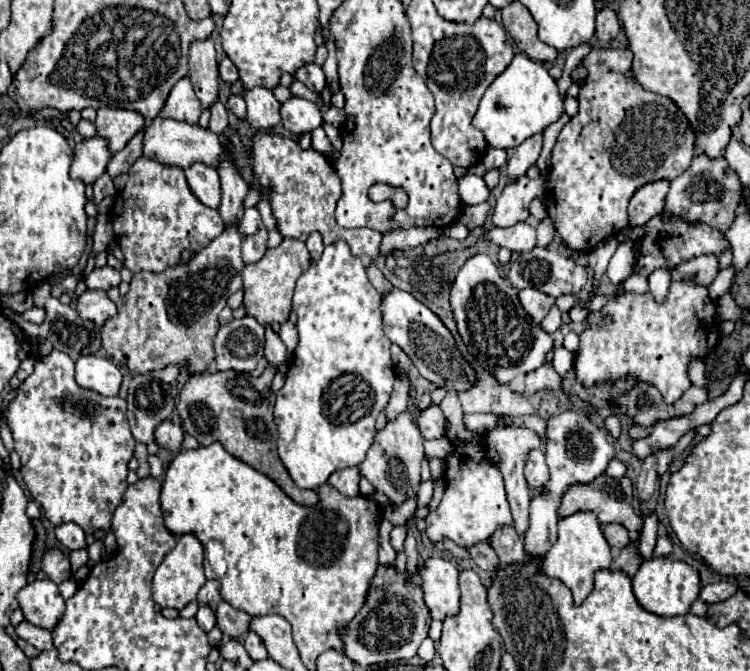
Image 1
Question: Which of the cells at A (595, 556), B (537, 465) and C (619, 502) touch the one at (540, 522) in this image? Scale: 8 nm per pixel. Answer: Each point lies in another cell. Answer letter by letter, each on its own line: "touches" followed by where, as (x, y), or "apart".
A: touches (555, 540)
B: touches (548, 470)
C: touches (571, 486)

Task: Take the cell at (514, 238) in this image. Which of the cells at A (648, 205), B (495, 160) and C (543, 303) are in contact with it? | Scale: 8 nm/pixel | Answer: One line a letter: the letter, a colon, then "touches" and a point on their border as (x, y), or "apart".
A: apart
B: apart
C: apart

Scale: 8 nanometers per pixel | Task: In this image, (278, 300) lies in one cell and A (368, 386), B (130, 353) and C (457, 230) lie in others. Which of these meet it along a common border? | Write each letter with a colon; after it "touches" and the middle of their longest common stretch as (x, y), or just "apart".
A: touches (295, 284)
B: touches (242, 277)
C: apart

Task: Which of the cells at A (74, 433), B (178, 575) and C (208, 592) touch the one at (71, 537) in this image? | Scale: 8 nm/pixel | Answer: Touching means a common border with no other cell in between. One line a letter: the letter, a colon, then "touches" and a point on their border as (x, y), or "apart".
A: touches (76, 524)
B: apart
C: apart

